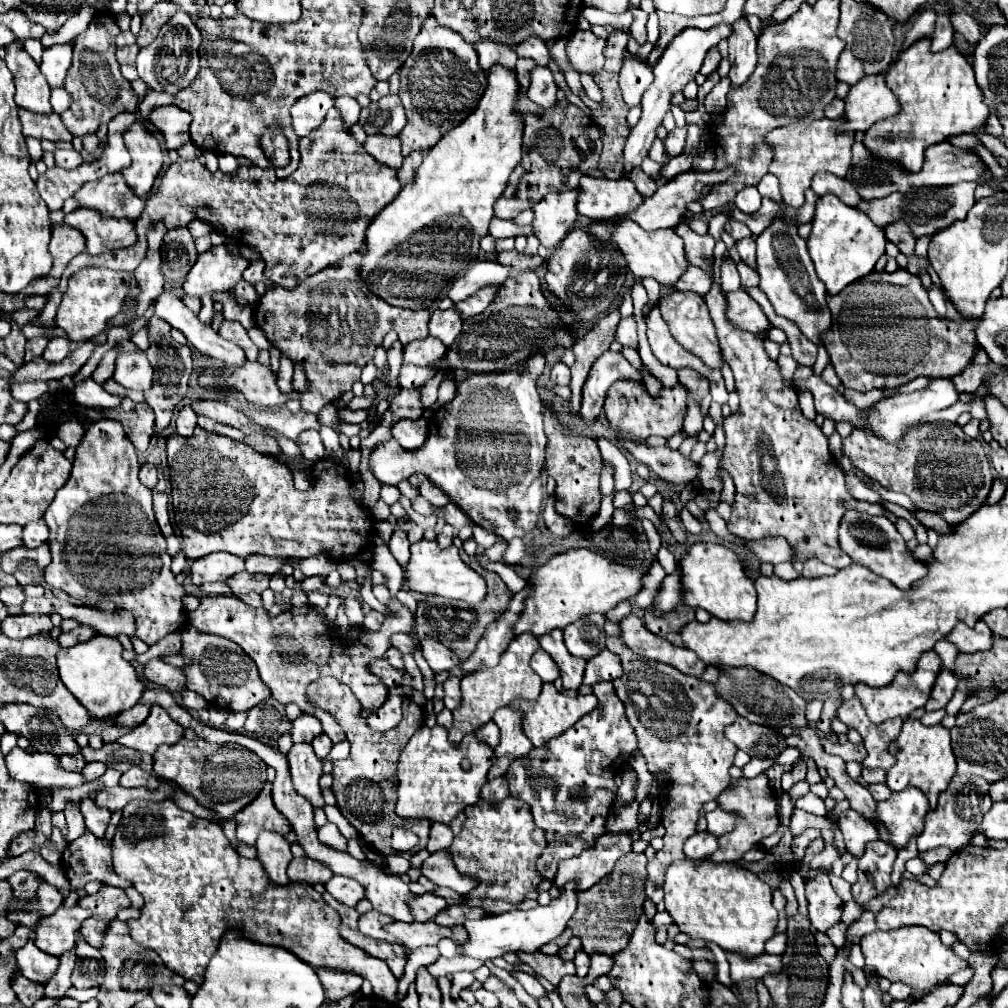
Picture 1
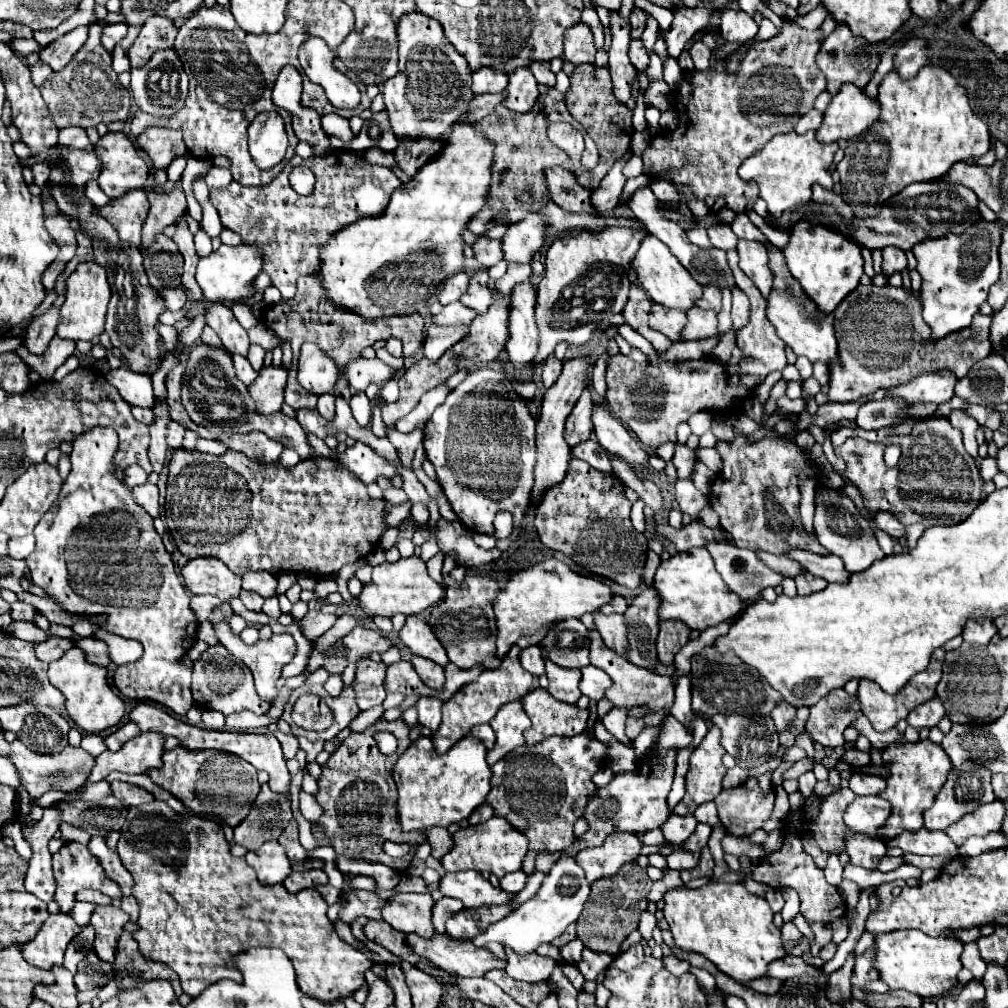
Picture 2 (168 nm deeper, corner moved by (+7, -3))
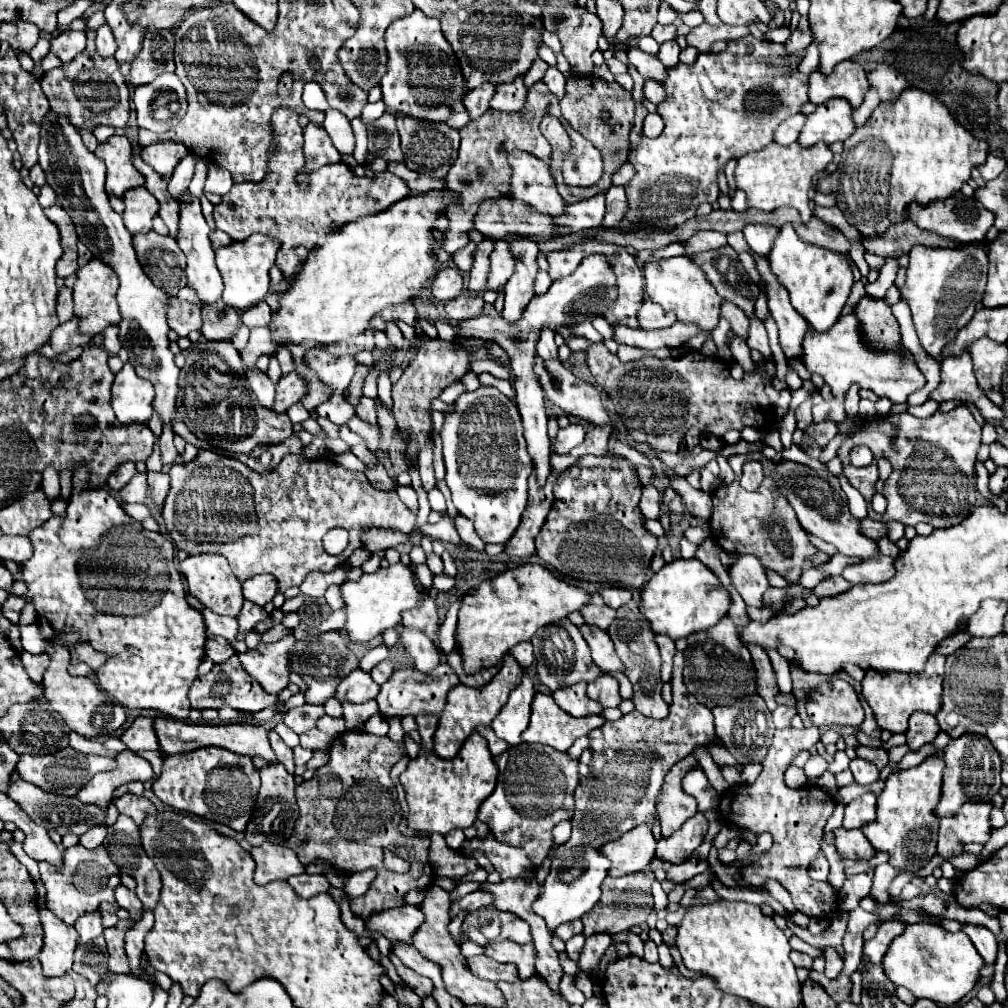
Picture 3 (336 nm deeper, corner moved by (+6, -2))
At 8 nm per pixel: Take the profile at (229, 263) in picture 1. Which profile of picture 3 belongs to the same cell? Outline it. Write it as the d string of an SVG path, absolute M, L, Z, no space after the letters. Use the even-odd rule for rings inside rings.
M253 234L245 242L233 242L231 246L215 250L215 262L225 284L223 302L227 306L247 310L249 306L255 306L261 300L265 300L265 294L269 290L269 268L275 264L277 250L279 240L265 234Z

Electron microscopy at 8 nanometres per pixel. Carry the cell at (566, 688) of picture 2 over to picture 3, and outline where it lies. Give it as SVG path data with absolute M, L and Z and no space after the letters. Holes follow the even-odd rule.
M579 682L575 686L569 686L569 688L563 688L563 690L557 690L553 694L555 702L571 716L579 718L579 716L589 716L589 714L601 714L603 712L603 706L599 706L599 702L587 698L585 694L585 688L587 684L585 682Z

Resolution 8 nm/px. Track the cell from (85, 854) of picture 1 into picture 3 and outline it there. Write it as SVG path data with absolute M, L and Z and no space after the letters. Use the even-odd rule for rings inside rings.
M81 844L71 846L63 854L63 870L47 862L39 862L40 879L47 888L47 908L63 922L73 926L79 916L97 910L101 902L115 902L115 886L121 884L119 868L111 862L103 846L87 850Z

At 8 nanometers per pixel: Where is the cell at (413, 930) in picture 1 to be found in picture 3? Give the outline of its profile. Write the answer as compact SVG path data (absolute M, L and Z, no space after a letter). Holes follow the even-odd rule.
M473 956L471 958L471 974L475 974L477 978L483 980L491 980L491 982L513 982L517 978L517 970L511 964L499 964L495 960L491 960L489 956Z

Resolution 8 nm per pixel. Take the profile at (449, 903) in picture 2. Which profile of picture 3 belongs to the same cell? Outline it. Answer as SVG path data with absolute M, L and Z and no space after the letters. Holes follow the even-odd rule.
M483 890L471 892L451 906L451 918L455 918L459 912L475 912L475 910L479 910L483 906L489 906L489 904L491 904L491 894L487 894Z

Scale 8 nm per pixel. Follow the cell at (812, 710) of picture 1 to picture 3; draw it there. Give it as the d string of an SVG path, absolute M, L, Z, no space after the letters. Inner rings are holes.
M777 706L773 710L773 722L775 722L775 728L785 728L789 726L791 718L797 714L795 708L789 708L789 706Z

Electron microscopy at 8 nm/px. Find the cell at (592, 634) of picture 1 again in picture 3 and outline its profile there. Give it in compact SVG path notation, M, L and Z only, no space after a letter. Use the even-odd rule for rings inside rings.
M561 620L559 626L567 632L569 640L571 640L571 646L567 646L559 632L549 632L547 634L547 626L545 628L539 628L535 632L535 636L531 638L531 644L535 648L535 668L537 668L537 676L539 676L539 682L543 686L547 686L551 692L555 690L561 690L561 688L567 688L567 686L573 686L577 682L593 682L595 678L603 676L603 670L599 670L599 666L595 666L595 662L591 660L591 654L589 654L589 646L585 642L585 638L581 636L579 628L573 626L569 620Z

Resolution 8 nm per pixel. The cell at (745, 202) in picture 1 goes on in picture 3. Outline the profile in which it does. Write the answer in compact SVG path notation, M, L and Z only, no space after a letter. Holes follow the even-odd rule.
M749 224L743 230L745 240L749 242L751 250L757 252L757 254L761 254L761 256L767 256L769 254L777 232L779 230L775 226L771 226L771 224Z

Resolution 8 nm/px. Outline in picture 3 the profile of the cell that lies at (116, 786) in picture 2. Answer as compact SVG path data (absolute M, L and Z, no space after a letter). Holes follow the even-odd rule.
M123 794L121 798L115 800L115 806L119 814L129 816L137 826L143 824L143 818L147 814L155 814L155 806L145 796L135 796L135 794Z

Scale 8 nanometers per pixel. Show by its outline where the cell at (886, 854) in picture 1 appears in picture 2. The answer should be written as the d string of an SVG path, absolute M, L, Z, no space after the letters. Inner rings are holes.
M850 833L846 837L846 853L850 855L850 863L864 869L878 869L880 859L886 855L886 843L862 833Z

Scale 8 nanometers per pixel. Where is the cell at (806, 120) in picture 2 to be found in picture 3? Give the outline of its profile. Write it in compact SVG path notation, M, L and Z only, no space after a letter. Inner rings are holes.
M795 114L787 120L783 120L777 128L775 128L775 134L773 134L773 142L777 142L779 146L789 146L797 140L803 124L805 124L805 116L803 114Z

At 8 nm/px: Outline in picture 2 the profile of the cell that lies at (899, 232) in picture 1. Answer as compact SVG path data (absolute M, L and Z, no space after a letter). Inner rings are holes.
M884 247L882 253L884 253L884 265L882 265L884 273L892 275L894 271L902 271L906 267L906 253L902 249L898 249L898 247Z

